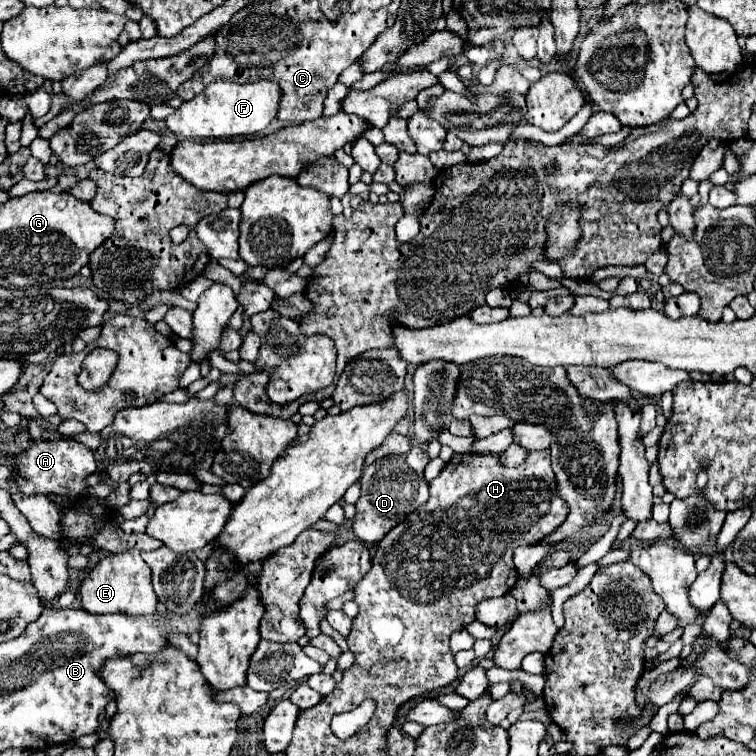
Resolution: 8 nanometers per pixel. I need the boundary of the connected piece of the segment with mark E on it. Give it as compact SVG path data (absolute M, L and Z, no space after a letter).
M127 550L121 554L105 556L81 582L81 602L83 608L91 614L131 614L131 616L143 616L143 614L155 614L159 600L151 588L151 576L149 566L141 558L139 550Z

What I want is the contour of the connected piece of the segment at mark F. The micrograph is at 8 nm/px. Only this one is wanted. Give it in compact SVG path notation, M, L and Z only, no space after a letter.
M271 80L247 84L211 82L201 94L189 102L183 102L171 116L167 116L165 126L181 138L235 138L259 134L275 118L279 98L281 90Z

